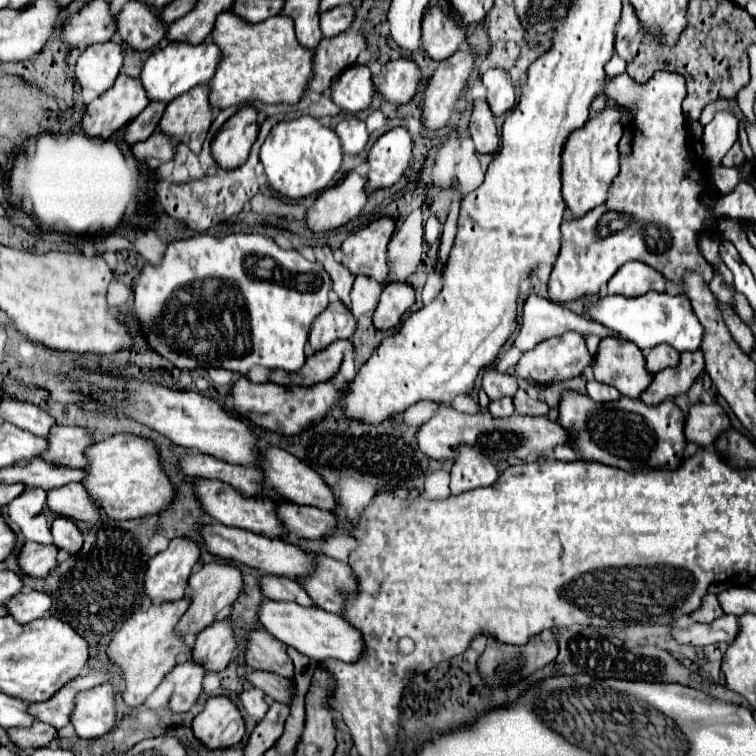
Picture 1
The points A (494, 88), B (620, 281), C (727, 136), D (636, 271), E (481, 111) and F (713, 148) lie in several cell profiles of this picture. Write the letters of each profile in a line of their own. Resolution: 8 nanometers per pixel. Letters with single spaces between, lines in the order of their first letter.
A
B D
C F
E

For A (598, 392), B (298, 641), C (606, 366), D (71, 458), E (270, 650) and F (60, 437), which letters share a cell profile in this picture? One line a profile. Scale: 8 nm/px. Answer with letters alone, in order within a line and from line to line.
A
B
C
D F
E

